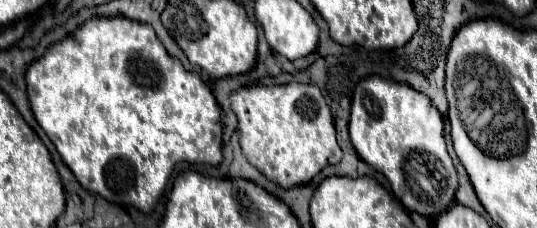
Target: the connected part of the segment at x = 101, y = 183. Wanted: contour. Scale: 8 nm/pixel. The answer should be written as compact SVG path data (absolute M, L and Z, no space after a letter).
M124 16L86 20L76 32L52 44L40 60L28 66L26 84L38 124L80 186L118 206L126 204L152 212L178 162L210 166L222 162L222 110L210 86L164 50L150 24Z

